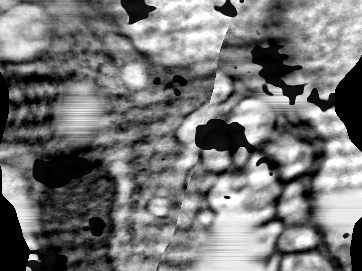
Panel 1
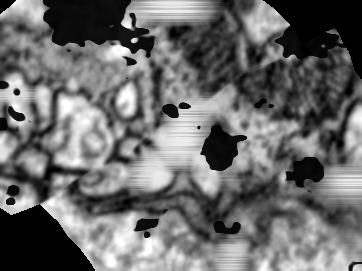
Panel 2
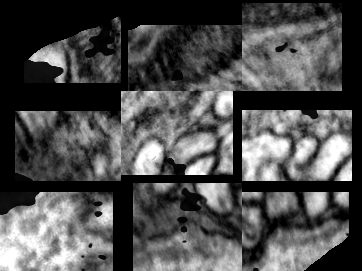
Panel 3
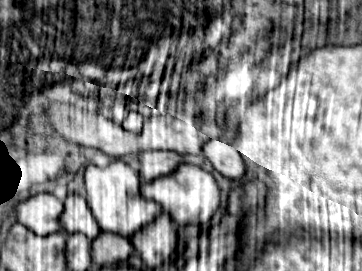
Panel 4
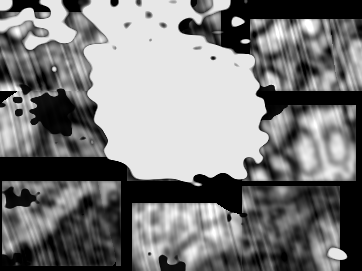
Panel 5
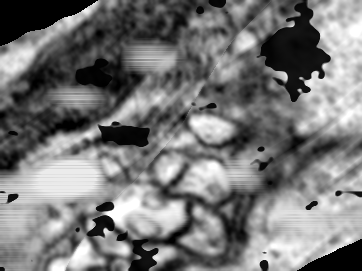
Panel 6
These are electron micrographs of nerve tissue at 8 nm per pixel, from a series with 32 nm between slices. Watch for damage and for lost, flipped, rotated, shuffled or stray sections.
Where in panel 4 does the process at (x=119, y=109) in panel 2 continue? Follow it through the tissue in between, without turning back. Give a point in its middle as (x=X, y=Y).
(x=134, y=123)

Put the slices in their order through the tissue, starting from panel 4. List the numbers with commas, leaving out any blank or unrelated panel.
4, 1, 6, 5, 3, 2

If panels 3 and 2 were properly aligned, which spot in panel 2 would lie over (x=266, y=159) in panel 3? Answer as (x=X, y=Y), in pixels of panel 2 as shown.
(x=68, y=121)

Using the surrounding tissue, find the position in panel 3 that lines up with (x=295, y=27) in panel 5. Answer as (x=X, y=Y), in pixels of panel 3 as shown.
(x=168, y=148)

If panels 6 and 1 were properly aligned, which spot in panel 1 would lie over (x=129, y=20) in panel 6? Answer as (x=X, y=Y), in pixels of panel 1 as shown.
(x=54, y=150)

